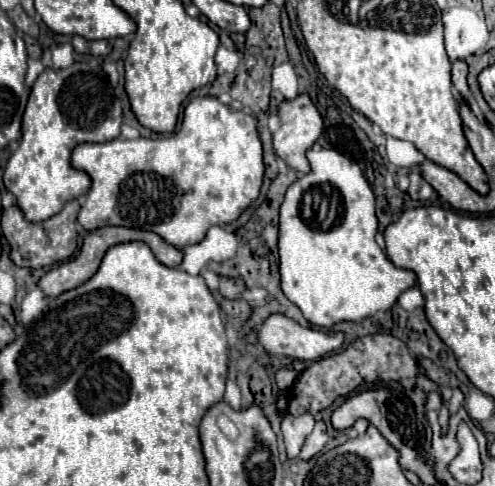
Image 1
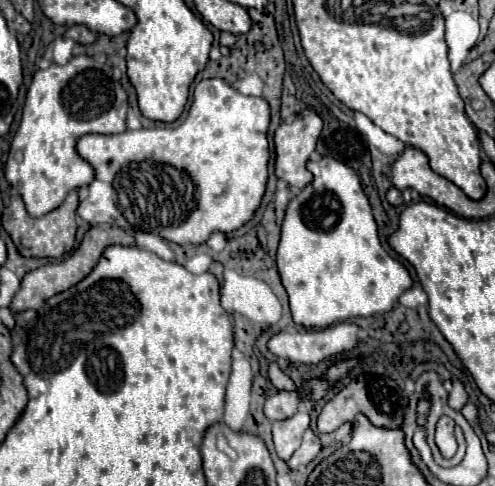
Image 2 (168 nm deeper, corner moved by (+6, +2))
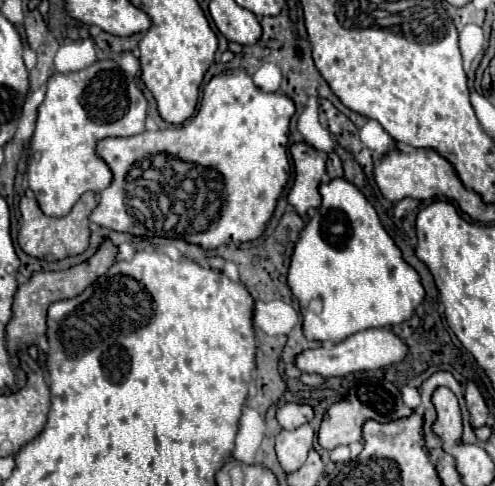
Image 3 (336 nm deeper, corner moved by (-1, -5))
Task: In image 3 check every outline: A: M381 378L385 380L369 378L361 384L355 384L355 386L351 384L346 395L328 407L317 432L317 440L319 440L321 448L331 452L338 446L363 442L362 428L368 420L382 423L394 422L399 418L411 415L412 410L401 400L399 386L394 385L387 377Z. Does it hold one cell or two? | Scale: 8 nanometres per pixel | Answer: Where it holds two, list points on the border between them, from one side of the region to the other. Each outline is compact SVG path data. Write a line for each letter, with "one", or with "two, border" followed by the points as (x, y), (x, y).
A: one

